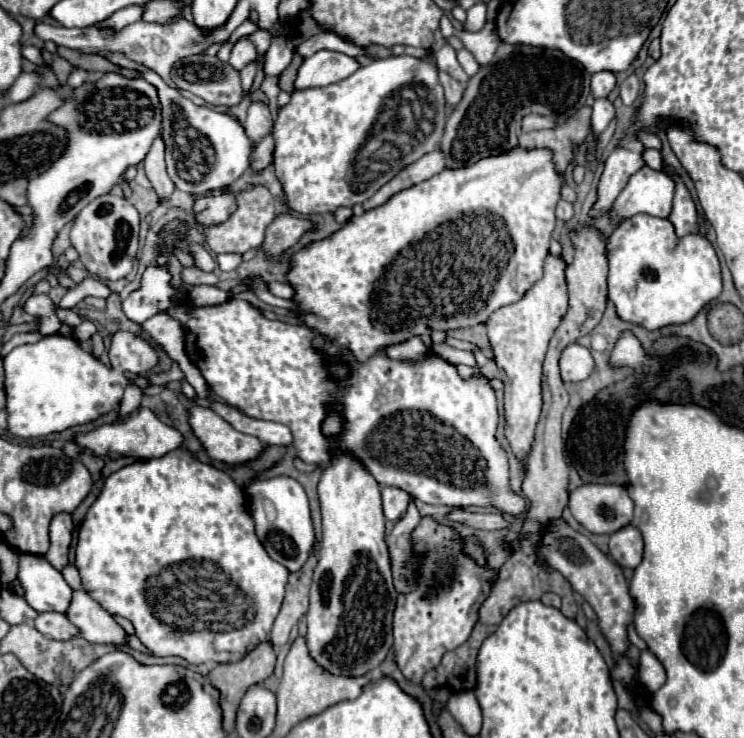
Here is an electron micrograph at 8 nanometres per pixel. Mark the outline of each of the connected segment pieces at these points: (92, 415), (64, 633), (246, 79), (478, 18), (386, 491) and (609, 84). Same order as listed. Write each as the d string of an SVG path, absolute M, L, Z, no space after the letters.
M126 330L116 332L112 336L108 356L110 356L110 368L98 358L94 358L90 352L86 352L74 336L62 336L62 334L42 336L36 344L24 344L24 346L14 348L10 354L4 356L4 372L6 372L4 390L8 396L8 404L6 404L8 430L20 438L38 438L38 436L48 436L54 432L64 432L72 426L90 424L96 418L120 406L124 388L132 384L126 378L126 372L134 372L134 374L150 372L160 362L158 350L152 346L152 342L144 340L142 336L134 332L126 332Z
M58 612L38 614L38 618L34 620L34 626L42 634L50 634L56 640L66 640L66 638L80 636L80 630L64 614L58 614Z
M254 60L254 62L250 62L250 64L240 72L240 76L242 76L242 86L244 86L244 90L246 90L246 92L250 90L250 86L252 86L252 82L254 82L256 72L258 72L258 62L256 62L256 60Z
M468 10L468 18L464 22L464 30L478 32L484 28L486 22L486 10Z
M390 486L382 488L382 504L384 504L386 520L402 518L402 514L406 512L406 508L412 500L414 498L410 494L406 494L404 490L400 490L400 488L390 488Z
M598 72L592 76L592 96L598 100L598 98L608 98L610 90L614 88L616 84L616 76L612 72Z

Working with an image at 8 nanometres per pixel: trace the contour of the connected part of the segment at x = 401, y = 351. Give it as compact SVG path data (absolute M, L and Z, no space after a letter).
M410 338L402 344L386 348L384 352L400 362L418 362L418 358L426 358L426 354L432 354L432 346L424 344L420 338Z

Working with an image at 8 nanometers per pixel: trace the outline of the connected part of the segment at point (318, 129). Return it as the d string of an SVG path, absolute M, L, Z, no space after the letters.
M406 54L374 60L342 82L294 92L292 100L278 112L272 132L276 140L274 170L284 188L286 208L302 216L312 216L334 212L340 206L362 204L394 178L394 174L434 150L442 140L444 122L444 92L436 66Z

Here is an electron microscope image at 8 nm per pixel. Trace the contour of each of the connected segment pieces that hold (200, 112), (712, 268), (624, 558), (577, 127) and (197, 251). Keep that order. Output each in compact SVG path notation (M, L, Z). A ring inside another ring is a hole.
M144 72L142 76L158 90L158 98L162 104L162 140L166 142L166 168L174 186L182 192L200 196L212 190L222 190L236 182L242 176L242 172L250 166L252 154L252 142L244 134L242 124L230 114L222 114L206 106L196 106L192 100L178 94L176 88L168 86L156 72ZM178 116L186 118L184 130L198 130L196 140L190 140L184 130L178 134Z
M638 214L624 220L606 240L606 258L608 258L608 300L614 302L616 314L624 322L644 326L654 332L670 324L690 322L706 304L716 300L722 292L720 262L712 244L700 236L690 234L682 240L676 238L674 226L668 220L654 218L648 214Z
M624 526L610 534L610 554L622 568L636 568L642 560L642 534L636 526Z
M580 108L578 116L558 124L552 130L538 130L520 136L524 148L550 148L554 152L554 162L560 172L566 170L572 160L572 144L578 144L590 132L590 108Z
M190 244L190 252L196 260L196 268L204 270L204 272L210 272L210 254L204 250L204 246L198 246L198 244Z

